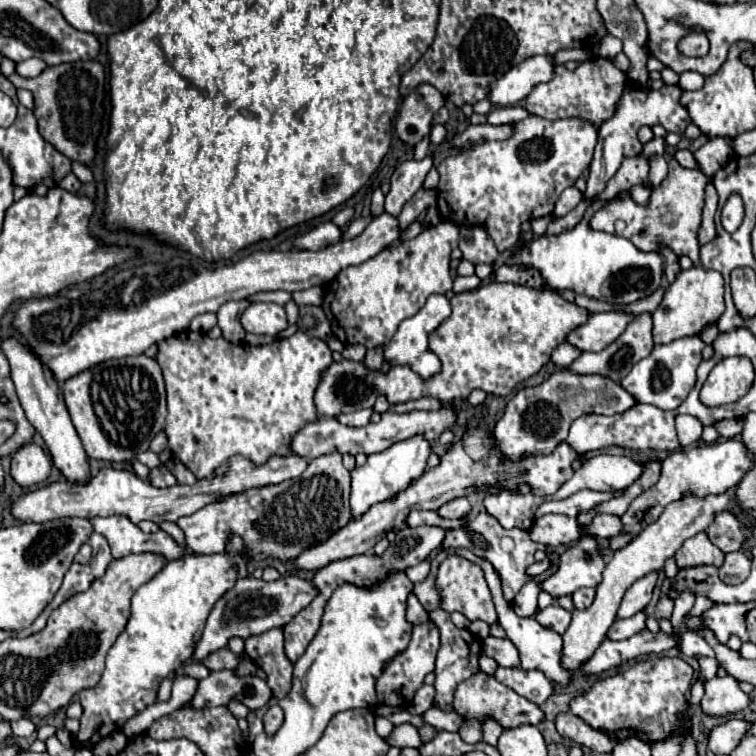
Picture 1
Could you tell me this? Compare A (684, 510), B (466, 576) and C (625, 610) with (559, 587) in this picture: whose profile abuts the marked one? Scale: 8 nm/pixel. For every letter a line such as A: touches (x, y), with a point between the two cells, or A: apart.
A: touches (602, 574)
B: apart
C: apart

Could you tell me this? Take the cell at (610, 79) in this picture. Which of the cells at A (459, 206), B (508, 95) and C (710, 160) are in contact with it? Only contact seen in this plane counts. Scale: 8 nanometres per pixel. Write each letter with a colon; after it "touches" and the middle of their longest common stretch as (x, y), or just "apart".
A: touches (564, 118)
B: touches (541, 83)
C: apart

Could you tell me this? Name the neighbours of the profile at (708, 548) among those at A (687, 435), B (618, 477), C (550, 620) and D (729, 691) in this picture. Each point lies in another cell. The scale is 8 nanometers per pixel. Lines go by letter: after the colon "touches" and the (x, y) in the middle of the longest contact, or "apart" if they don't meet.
A: apart
B: apart
C: apart
D: apart

